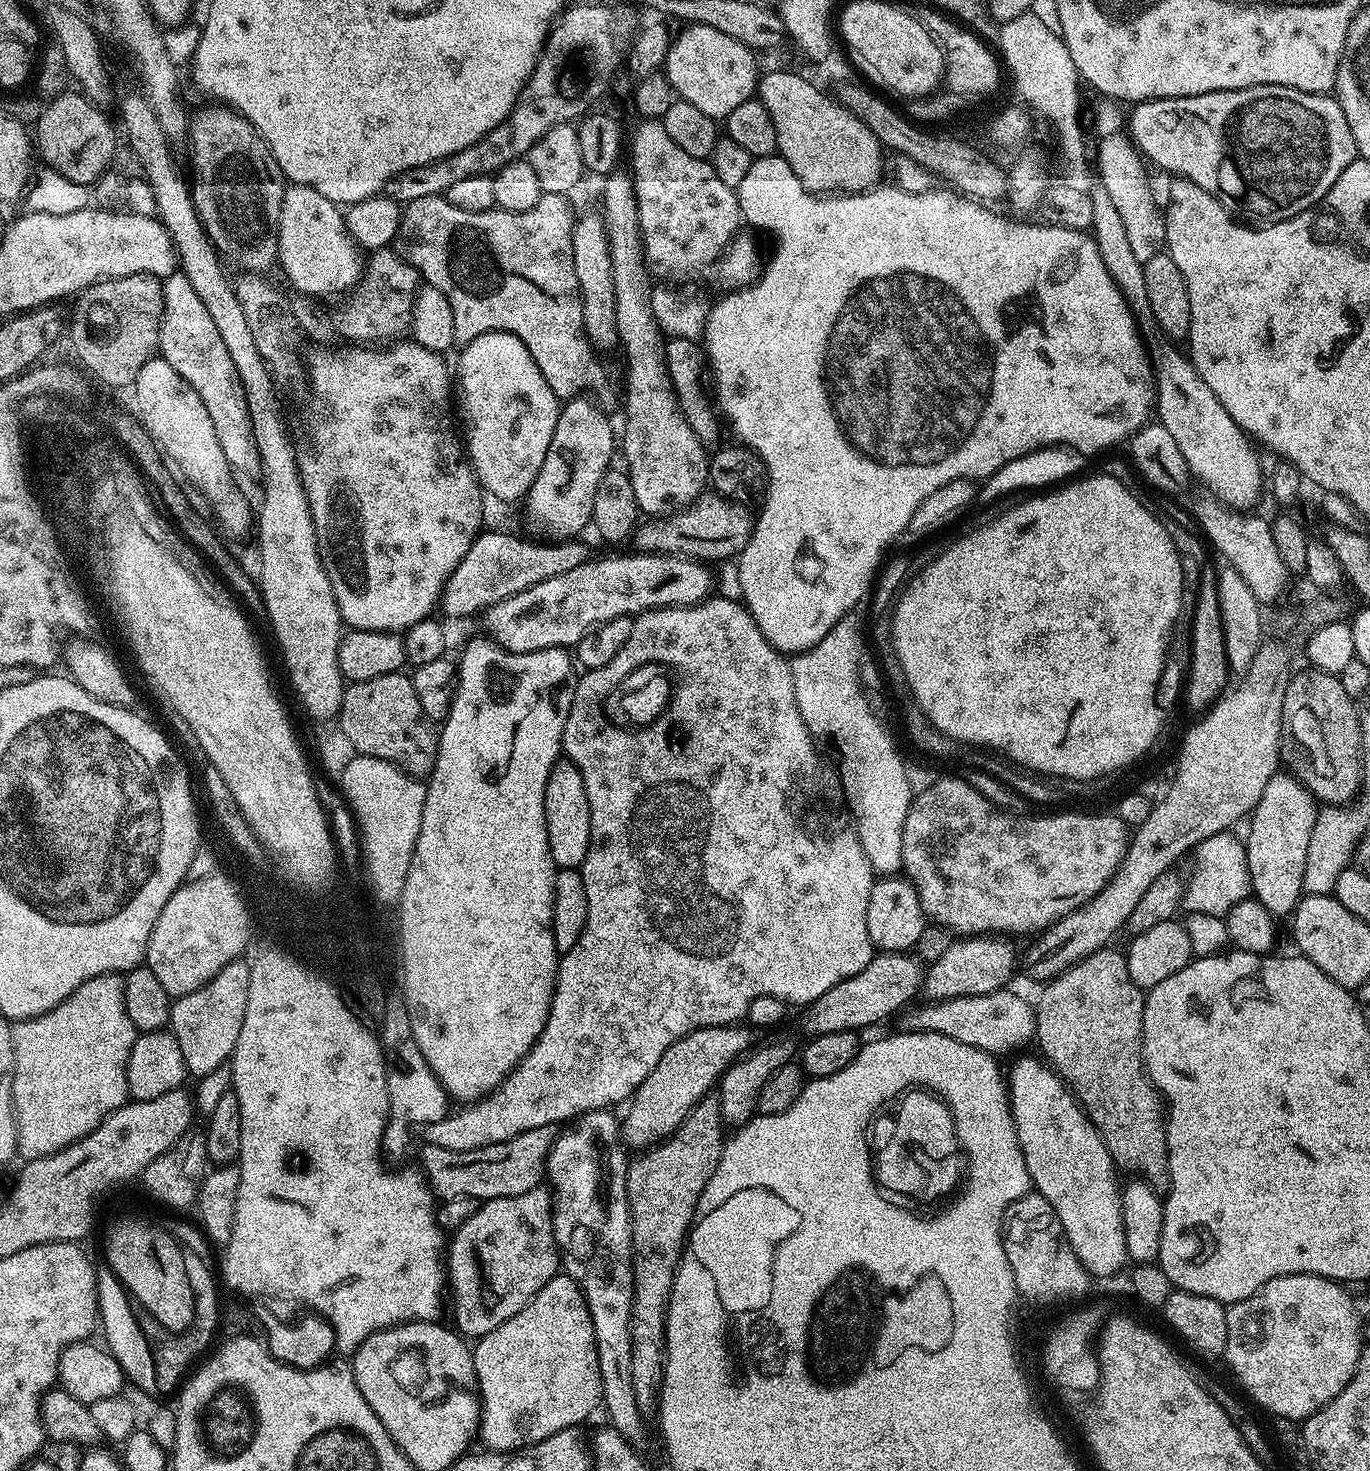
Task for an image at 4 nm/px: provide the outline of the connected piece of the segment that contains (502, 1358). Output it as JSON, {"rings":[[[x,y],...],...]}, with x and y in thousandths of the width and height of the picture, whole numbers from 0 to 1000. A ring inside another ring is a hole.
{"rings":[[[407,866],[403,868],[399,874],[393,879],[386,886],[383,888],[375,896],[366,899],[358,907],[350,909],[345,916],[345,925],[347,932],[347,942],[350,950],[350,969],[349,971],[349,979],[354,982],[356,987],[368,987],[373,988],[379,987],[383,984],[388,984],[389,982],[396,980],[401,978],[401,975],[407,975],[407,972],[413,972],[426,969],[426,965],[431,961],[434,957],[437,958],[439,954],[438,948],[438,929],[436,929],[436,918],[435,917],[435,910],[434,910],[434,899],[431,896],[431,891],[428,882],[425,880],[423,873],[414,866]]]}

